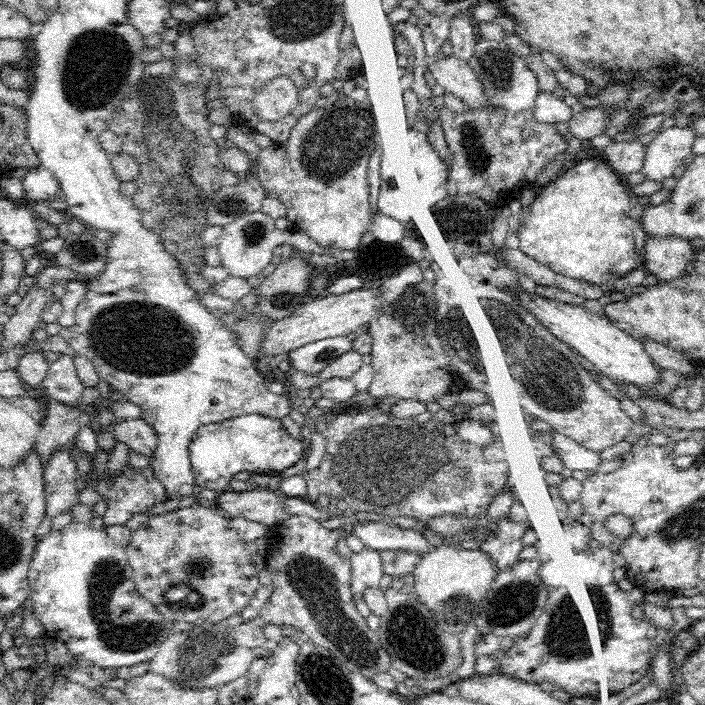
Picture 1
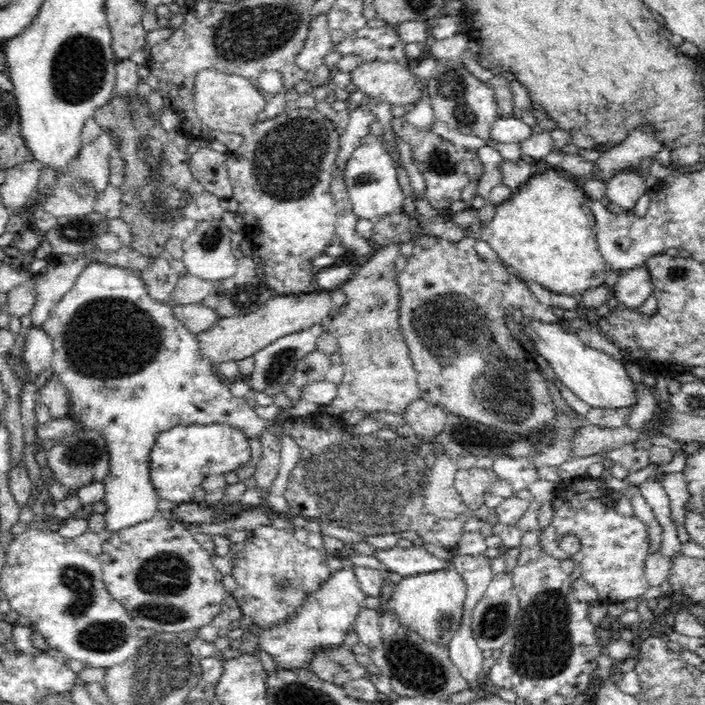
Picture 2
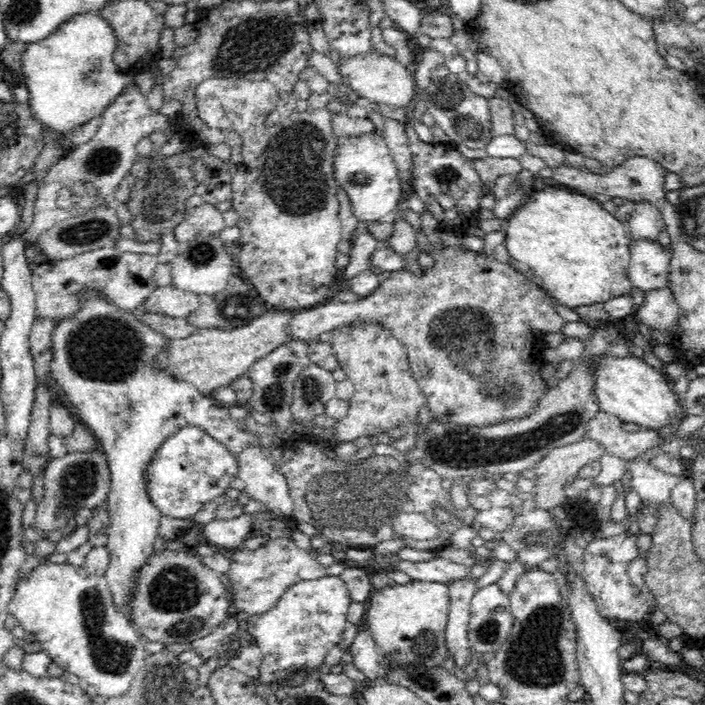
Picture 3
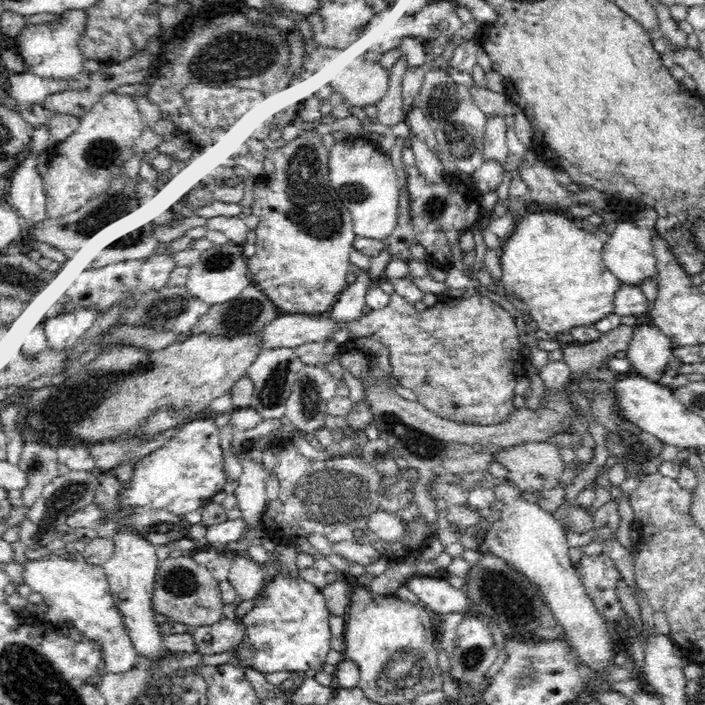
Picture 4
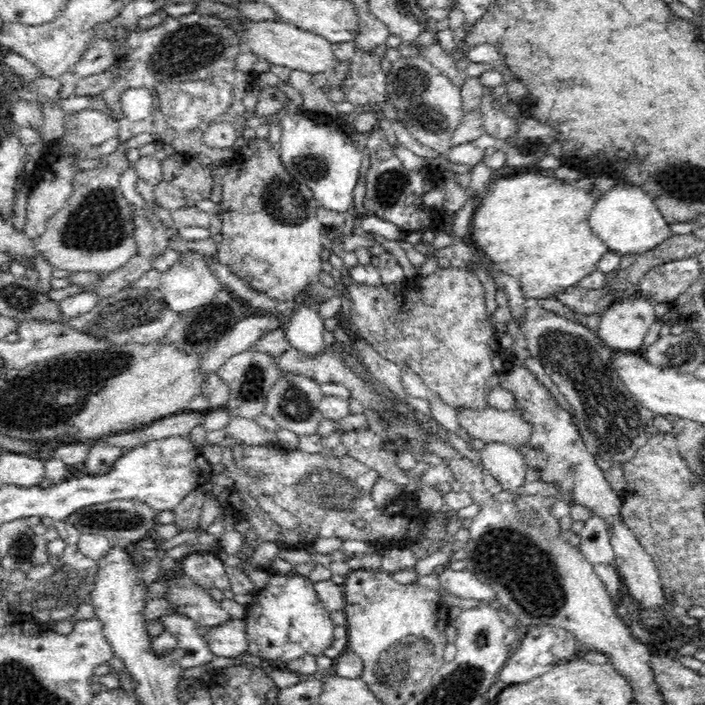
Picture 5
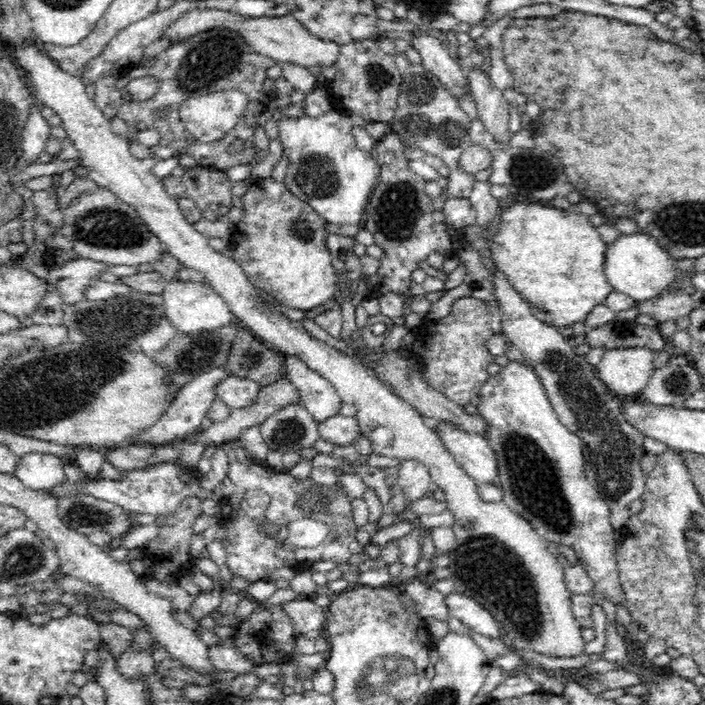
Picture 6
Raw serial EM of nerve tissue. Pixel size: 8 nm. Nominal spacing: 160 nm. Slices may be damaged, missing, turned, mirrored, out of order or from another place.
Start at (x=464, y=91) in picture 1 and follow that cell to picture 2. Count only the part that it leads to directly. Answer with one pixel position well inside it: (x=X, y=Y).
(x=390, y=83)

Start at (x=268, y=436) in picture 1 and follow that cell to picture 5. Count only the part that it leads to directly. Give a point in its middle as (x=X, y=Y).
(x=161, y=473)

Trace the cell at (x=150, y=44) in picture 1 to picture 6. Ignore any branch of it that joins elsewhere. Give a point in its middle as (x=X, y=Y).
(x=138, y=4)

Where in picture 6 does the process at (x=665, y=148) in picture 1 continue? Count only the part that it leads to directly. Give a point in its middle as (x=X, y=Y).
(x=634, y=265)

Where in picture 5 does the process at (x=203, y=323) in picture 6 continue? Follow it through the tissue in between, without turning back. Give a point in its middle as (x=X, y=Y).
(x=188, y=285)

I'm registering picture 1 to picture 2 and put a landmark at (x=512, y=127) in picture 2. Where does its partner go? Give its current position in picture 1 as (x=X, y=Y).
(x=547, y=115)

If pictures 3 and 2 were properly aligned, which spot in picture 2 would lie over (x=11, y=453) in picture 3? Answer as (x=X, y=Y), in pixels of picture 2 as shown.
(x=5, y=444)

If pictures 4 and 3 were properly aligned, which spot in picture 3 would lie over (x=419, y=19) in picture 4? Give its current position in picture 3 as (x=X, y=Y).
(x=416, y=14)

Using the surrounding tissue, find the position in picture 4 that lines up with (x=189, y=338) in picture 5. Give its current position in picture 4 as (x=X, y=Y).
(x=210, y=343)

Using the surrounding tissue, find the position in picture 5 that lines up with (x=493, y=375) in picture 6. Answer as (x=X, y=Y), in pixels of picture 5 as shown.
(x=492, y=362)

